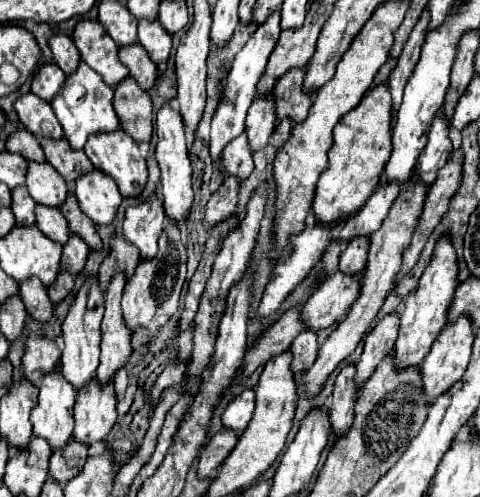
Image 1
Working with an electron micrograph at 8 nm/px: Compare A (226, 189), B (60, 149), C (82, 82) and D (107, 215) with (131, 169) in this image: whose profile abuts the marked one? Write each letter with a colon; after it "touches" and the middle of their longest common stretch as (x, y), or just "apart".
A: apart
B: touches (88, 158)
C: touches (99, 133)
D: touches (111, 179)

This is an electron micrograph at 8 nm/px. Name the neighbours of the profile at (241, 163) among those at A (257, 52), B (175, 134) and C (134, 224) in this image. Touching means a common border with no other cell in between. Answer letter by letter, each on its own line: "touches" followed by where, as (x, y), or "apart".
A: touches (225, 147)
B: apart
C: apart

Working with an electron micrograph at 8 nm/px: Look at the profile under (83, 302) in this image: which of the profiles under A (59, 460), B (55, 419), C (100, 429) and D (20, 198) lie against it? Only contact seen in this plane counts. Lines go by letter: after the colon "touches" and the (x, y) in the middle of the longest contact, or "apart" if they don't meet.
A: apart
B: touches (67, 380)
C: touches (86, 385)
D: apart

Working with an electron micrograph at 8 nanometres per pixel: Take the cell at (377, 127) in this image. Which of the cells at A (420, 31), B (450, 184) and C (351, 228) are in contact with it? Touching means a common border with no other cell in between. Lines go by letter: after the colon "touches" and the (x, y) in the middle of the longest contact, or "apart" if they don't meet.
A: touches (391, 96)
B: apart
C: touches (360, 207)

